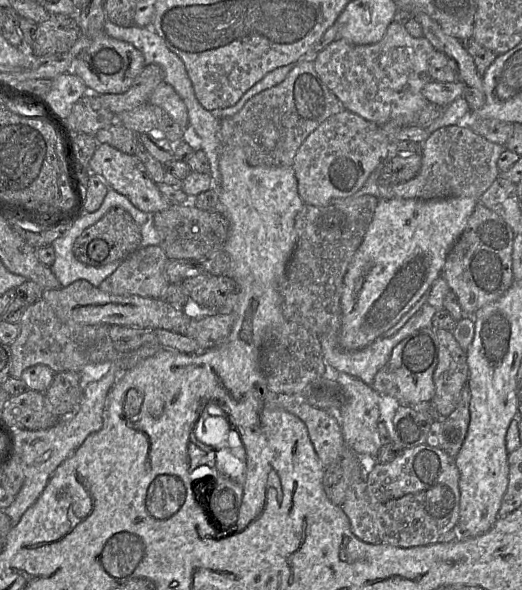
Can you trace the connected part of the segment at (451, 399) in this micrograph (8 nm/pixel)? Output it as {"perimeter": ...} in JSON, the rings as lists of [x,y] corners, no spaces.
{"perimeter":[[[436,328],[435,334],[439,344],[438,364],[434,371],[435,396],[431,401],[432,406],[441,419],[447,418],[458,406],[464,386],[469,380],[469,367],[466,352],[456,341],[453,332]]]}

